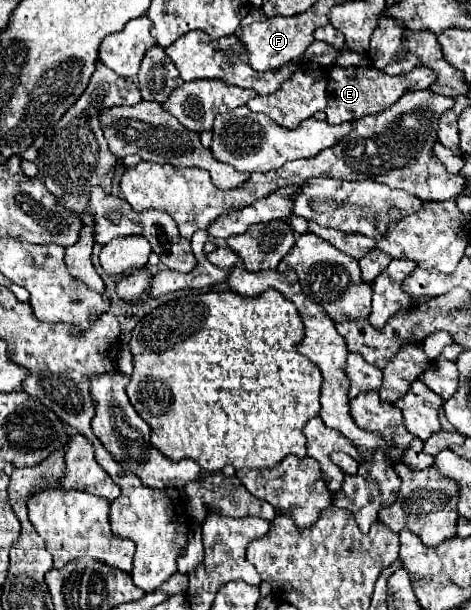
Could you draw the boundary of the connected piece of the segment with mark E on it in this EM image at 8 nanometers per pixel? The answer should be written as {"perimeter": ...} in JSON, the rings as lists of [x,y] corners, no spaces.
{"perimeter":[[[359,66],[359,68],[331,68],[329,70],[329,82],[327,82],[327,122],[329,124],[341,124],[341,122],[353,122],[367,114],[377,114],[393,106],[405,92],[411,90],[423,90],[429,88],[435,82],[435,72],[431,68],[413,68],[407,74],[401,76],[387,76],[385,72],[371,68],[371,66]]]}

